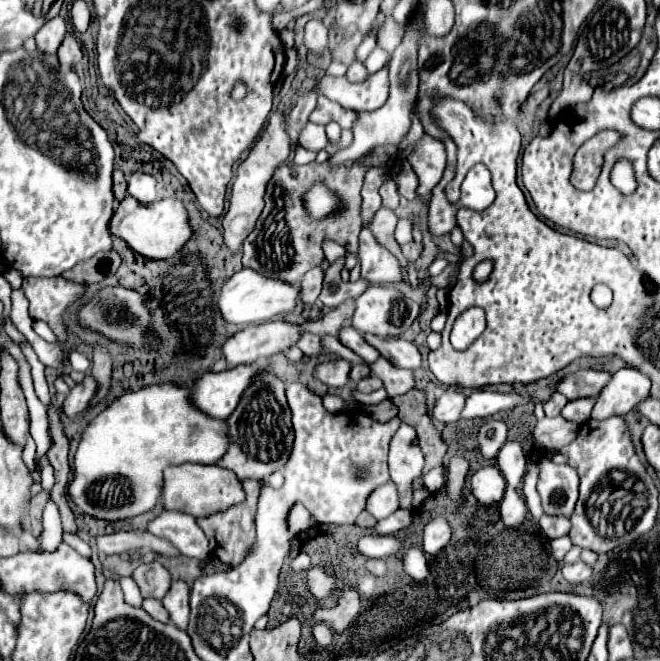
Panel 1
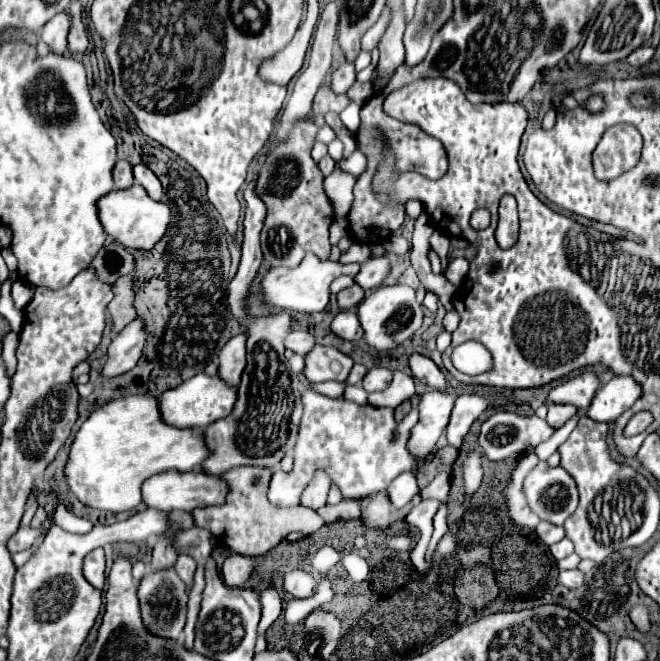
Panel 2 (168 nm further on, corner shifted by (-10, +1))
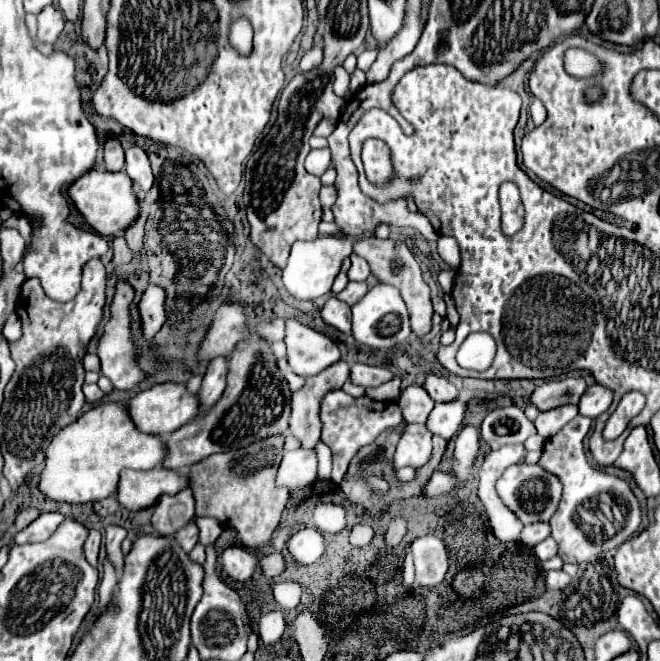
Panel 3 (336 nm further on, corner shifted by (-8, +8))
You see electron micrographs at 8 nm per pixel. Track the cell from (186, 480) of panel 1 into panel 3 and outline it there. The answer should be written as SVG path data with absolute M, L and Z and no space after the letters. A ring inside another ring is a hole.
M154 468L146 472L124 470L120 472L120 484L116 490L116 500L126 510L142 510L156 504L162 494L176 494L188 486L188 478L180 472Z

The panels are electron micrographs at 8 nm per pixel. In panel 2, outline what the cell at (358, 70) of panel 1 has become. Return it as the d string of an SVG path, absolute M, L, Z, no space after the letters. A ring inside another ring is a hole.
M354 63L342 65L342 67L332 75L332 91L334 91L334 93L346 93L346 89L354 83L354 79L356 79Z

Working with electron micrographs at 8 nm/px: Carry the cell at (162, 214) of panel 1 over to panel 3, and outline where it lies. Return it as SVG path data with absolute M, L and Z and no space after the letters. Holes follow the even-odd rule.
M92 168L92 172L86 172L86 176L80 176L80 180L68 186L68 196L84 220L102 236L112 236L118 230L128 228L138 216L138 196L132 188L132 180L124 172L112 174L108 170Z

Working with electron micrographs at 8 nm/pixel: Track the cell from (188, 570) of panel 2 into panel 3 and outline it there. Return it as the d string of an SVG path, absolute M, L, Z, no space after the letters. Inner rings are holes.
M196 516L188 522L188 526L184 526L180 532L176 532L176 540L178 540L178 544L186 550L186 552L190 552L194 546L196 546L196 542L198 542L198 528L196 528Z

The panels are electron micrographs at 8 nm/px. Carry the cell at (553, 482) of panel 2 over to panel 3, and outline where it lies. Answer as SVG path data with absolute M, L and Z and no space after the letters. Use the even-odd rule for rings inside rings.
M514 464L506 468L506 472L498 478L496 494L522 520L522 524L548 522L558 508L562 496L562 484L556 476L542 470L538 464Z

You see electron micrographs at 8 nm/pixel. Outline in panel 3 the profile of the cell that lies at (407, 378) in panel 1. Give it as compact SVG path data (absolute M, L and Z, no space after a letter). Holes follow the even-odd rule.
M392 378L390 382L382 384L380 388L368 388L366 394L374 400L382 400L382 402L394 402L400 396L400 378Z

